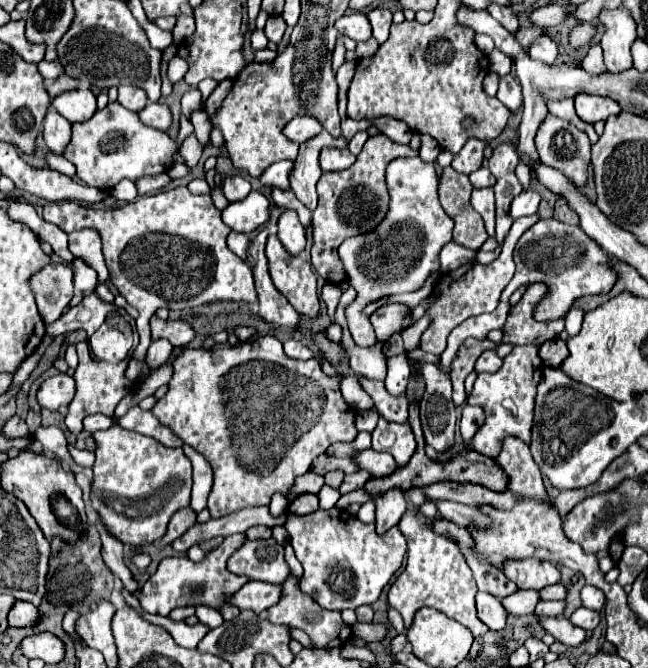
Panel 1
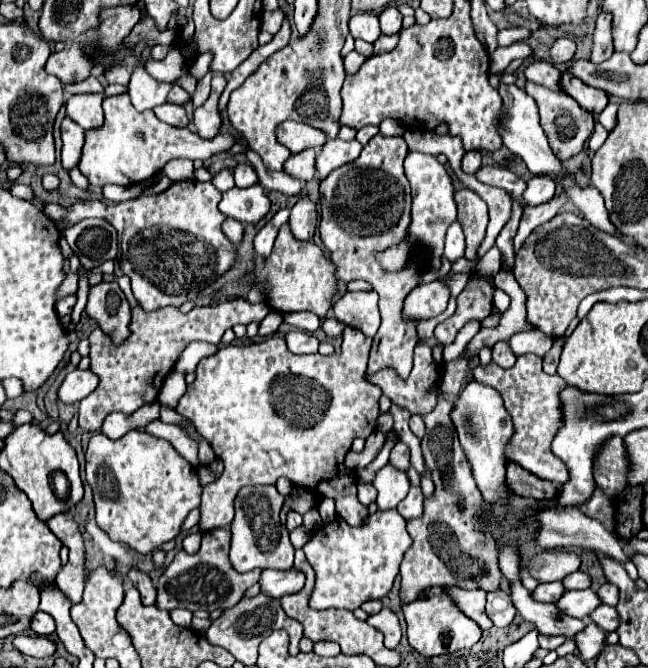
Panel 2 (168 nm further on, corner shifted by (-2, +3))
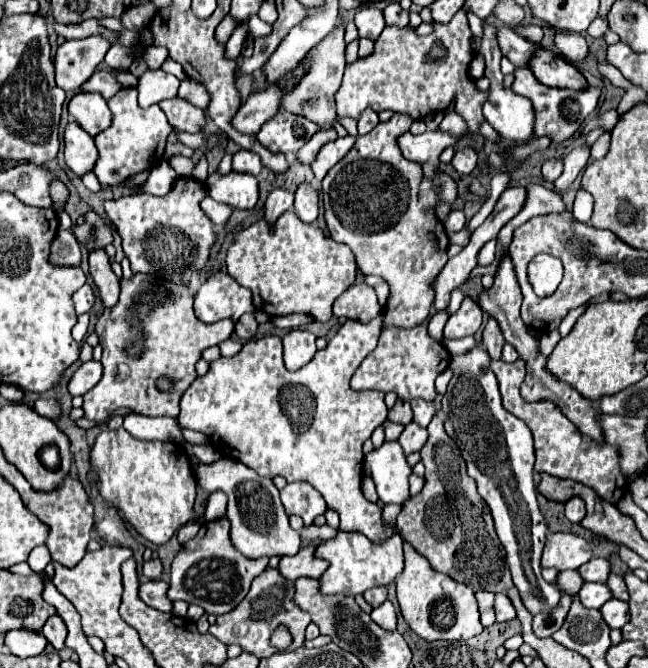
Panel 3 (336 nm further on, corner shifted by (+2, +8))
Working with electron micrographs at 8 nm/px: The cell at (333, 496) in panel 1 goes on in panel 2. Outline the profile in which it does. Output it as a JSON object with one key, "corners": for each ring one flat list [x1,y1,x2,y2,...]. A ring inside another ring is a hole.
{"corners":[[323,498,317,510,319,510,323,522,331,522,335,518,335,500,333,498]]}

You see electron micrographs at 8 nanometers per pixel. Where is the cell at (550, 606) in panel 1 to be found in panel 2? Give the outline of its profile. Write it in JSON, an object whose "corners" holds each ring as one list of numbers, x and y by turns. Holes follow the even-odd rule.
{"corners":[[571,590,571,592,565,592,561,596,561,600,555,602,557,608,561,608,561,612,573,616,573,618,581,618,585,620,599,604,601,600,597,598,597,594,593,590]]}

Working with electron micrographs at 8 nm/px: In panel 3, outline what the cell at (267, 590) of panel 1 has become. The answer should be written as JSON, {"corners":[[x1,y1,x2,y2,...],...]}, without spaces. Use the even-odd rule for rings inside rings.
{"corners":[[317,543,303,545,297,555,283,557,279,563,281,575,291,581,295,581,299,577,319,579,319,575,325,573,325,567,329,567,329,563,325,563,325,559,313,559,313,547,317,547]]}

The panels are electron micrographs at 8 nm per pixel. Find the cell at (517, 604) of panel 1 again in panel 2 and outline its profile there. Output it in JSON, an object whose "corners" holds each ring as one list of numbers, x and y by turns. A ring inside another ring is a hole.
{"corners":[[549,582,549,584,539,584,539,586,531,592,531,596,533,596,533,600,537,600,537,602,555,602,555,600,559,600,559,596,561,596,563,592,565,592,565,590,563,590,561,582]]}

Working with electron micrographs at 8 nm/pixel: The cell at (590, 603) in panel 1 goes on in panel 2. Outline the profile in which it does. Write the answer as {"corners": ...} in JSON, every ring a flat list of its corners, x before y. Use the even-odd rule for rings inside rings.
{"corners":[[603,584,603,586,599,588,597,596,599,596,599,600,601,600,603,604,607,604,607,606,615,606,617,600,619,600,619,588,613,586,613,584]]}

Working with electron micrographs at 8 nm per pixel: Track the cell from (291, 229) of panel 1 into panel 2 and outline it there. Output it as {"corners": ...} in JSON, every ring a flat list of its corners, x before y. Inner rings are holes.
{"corners":[[301,198,293,208,289,216,289,228,297,240,311,240,317,224,315,204,309,198]]}

